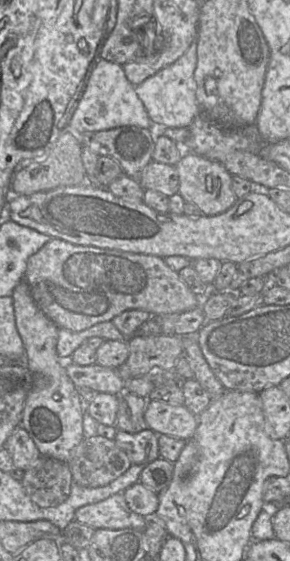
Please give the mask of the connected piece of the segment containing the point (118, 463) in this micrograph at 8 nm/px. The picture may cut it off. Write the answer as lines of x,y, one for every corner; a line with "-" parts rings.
102,436
85,438
68,462
72,482
86,487
105,486
130,467
127,454
115,442

